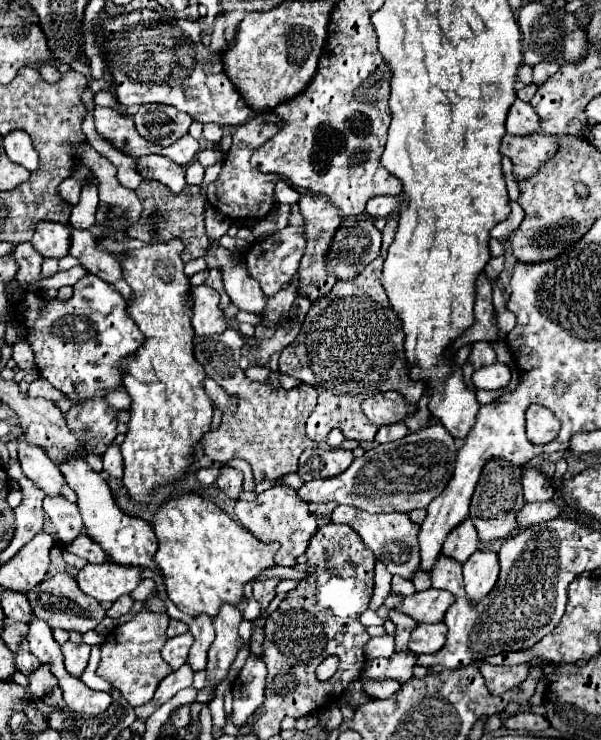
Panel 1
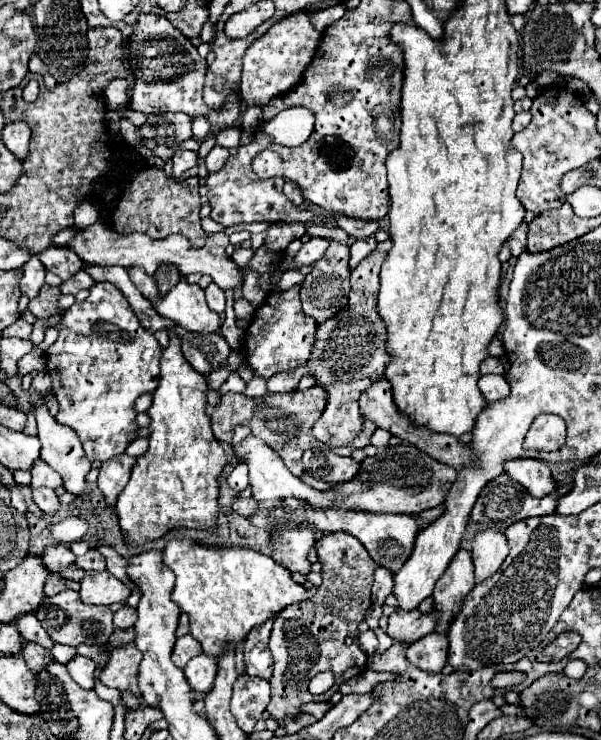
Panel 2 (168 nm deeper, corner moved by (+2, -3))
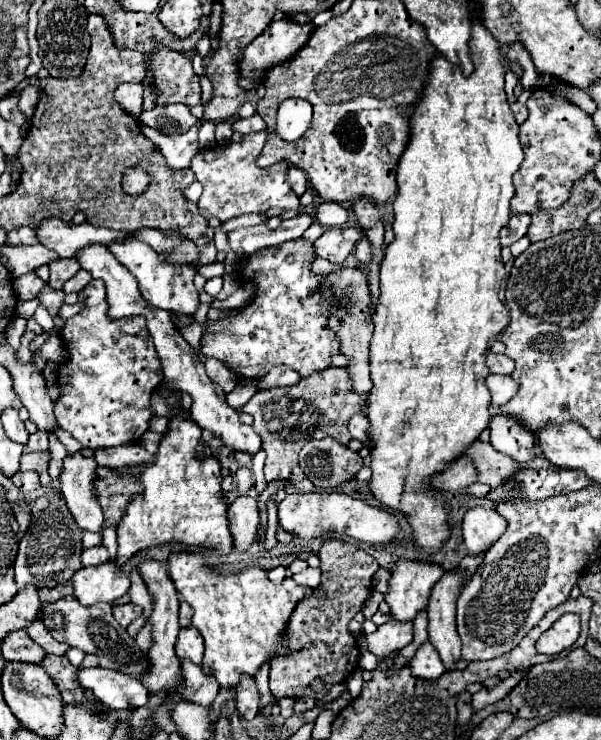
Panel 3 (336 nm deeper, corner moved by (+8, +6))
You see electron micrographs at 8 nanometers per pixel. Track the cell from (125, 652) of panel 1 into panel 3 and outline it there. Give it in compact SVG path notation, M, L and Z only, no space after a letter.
M144 625L140 629L140 633L136 635L136 643L138 643L138 647L142 651L148 651L150 649L150 645L152 645L152 625Z

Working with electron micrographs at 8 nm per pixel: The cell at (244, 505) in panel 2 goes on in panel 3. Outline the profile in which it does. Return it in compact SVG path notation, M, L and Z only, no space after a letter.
M252 497L234 499L234 503L228 509L228 527L234 539L234 547L238 551L246 551L258 539L256 537L258 521L260 521L260 513L256 499Z

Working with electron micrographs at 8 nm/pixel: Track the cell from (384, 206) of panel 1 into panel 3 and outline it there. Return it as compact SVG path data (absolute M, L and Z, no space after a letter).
M322 203L316 209L316 221L322 227L342 227L348 223L348 211L338 203Z

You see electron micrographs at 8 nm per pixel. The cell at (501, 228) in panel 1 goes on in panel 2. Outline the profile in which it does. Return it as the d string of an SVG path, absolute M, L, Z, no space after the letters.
M522 222L516 232L506 240L506 244L510 246L510 252L512 256L520 256L524 250L526 250L526 232L528 232L528 224Z

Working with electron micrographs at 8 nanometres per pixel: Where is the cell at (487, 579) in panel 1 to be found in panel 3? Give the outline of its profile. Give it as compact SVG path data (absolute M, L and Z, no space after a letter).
M472 507L464 515L462 535L468 547L468 553L482 553L488 545L492 545L506 529L504 517L496 513L496 509L488 507Z

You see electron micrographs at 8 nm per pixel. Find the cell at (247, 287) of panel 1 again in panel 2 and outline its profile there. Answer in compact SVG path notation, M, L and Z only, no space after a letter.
M96 222L92 226L88 226L86 230L82 230L78 236L72 238L72 242L68 244L86 264L98 264L98 266L122 266L122 268L142 268L146 274L154 274L158 266L164 264L174 264L180 268L182 276L192 274L192 272L200 272L200 274L208 274L212 276L212 280L222 288L222 290L234 290L238 286L244 284L242 278L242 270L240 266L226 254L226 246L228 246L228 236L218 232L218 234L208 234L206 244L202 248L190 248L188 240L180 234L172 234L168 238L162 240L154 240L146 234L118 234L116 230L112 230L110 226Z

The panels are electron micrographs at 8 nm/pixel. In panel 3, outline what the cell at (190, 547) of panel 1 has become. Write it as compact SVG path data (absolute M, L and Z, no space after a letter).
M196 553L170 555L168 569L176 591L194 609L192 625L204 637L206 649L202 667L224 689L234 689L242 675L254 677L264 663L286 655L282 637L288 617L292 617L298 601L312 595L312 589L298 585L292 577L284 579L280 585L272 583L268 573L258 567L246 567L236 575L222 575L220 571L208 569L204 557Z

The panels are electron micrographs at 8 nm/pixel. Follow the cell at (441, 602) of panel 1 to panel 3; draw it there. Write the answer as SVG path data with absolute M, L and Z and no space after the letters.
M390 619L380 625L374 633L366 635L368 651L376 655L376 659L390 659L394 653L402 651L408 643L412 643L412 623L400 623Z

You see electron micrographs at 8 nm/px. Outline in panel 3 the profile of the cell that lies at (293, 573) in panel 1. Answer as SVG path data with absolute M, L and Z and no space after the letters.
M304 569L302 573L298 573L298 575L294 575L294 579L298 581L298 583L302 583L302 585L306 585L306 587L312 587L312 589L316 589L318 585L320 585L320 569Z

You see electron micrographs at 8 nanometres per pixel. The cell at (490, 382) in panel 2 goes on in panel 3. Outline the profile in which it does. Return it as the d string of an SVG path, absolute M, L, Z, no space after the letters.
M490 375L486 379L486 385L488 385L490 393L492 393L492 405L494 407L506 405L518 391L516 381L512 377L508 377L508 375Z

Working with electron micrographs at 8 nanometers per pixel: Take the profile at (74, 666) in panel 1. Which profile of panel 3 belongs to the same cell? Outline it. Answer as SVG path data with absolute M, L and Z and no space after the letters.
M78 669L78 683L90 689L104 705L118 711L142 707L148 701L148 689L138 679L112 669Z

